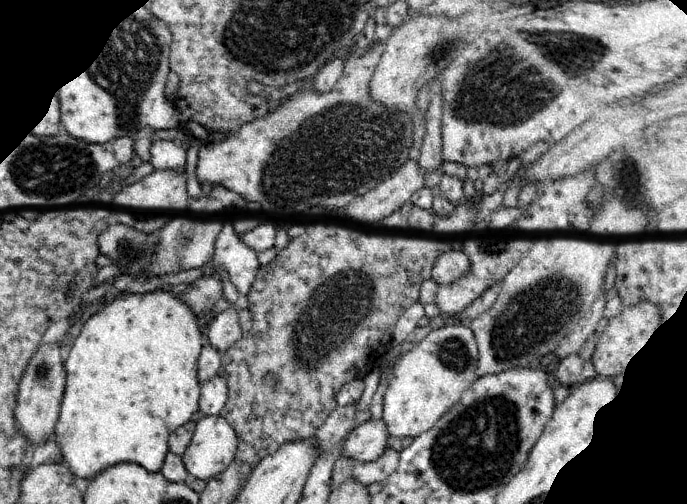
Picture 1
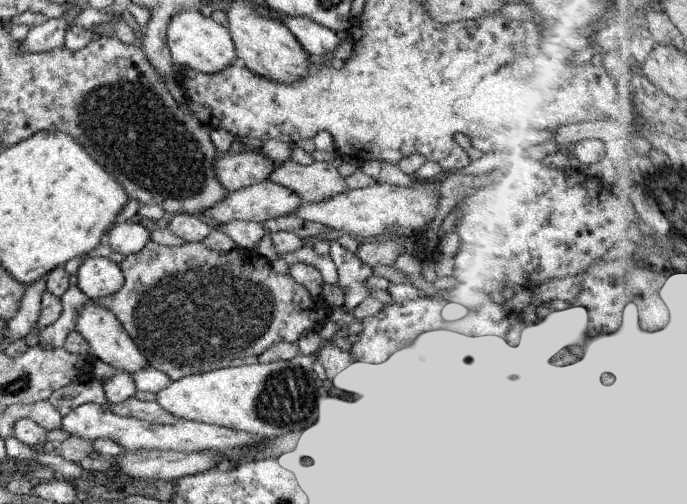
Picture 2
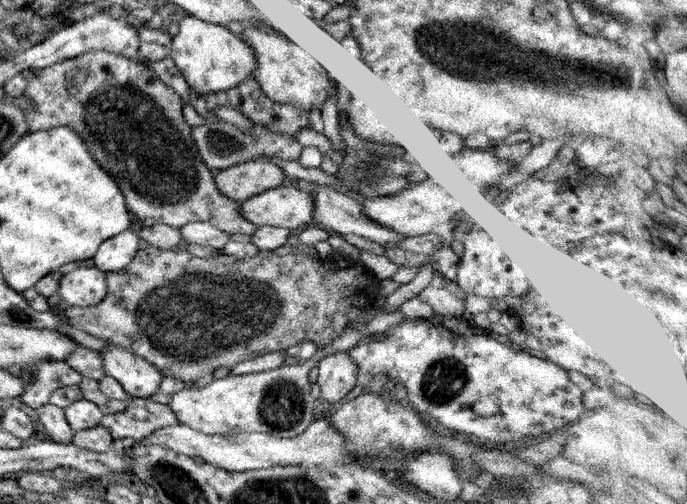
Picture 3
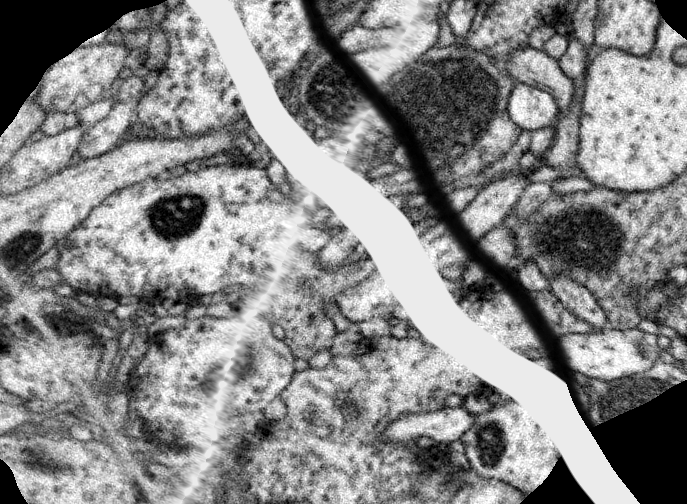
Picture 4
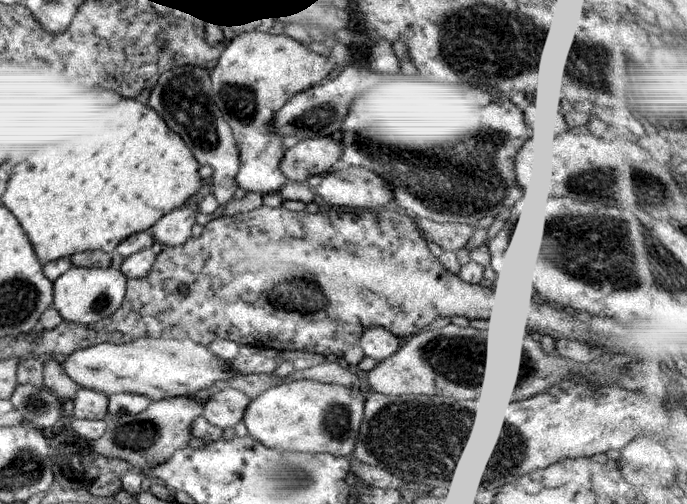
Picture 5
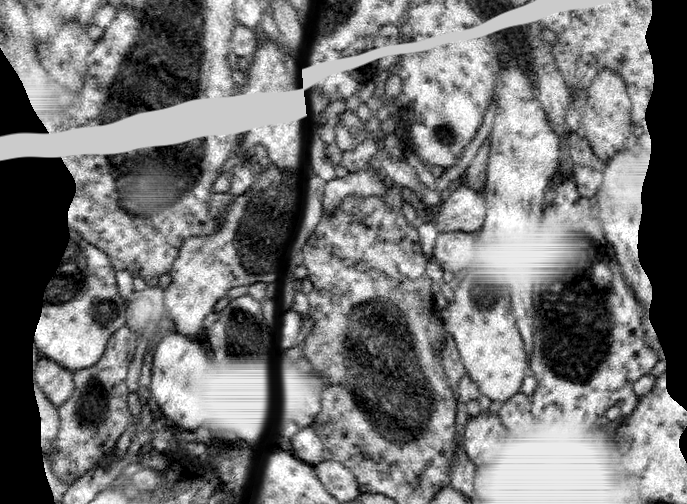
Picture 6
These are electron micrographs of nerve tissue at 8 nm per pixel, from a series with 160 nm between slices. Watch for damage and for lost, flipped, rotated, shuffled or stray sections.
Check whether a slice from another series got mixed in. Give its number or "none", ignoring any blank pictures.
none

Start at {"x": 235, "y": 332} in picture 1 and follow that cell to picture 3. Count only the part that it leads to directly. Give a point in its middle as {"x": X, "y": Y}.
{"x": 194, "y": 234}

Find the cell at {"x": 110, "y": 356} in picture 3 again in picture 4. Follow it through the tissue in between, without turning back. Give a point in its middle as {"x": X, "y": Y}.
{"x": 527, "y": 65}

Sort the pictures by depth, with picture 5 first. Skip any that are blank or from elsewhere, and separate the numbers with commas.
5, 1, 6, 3, 2, 4

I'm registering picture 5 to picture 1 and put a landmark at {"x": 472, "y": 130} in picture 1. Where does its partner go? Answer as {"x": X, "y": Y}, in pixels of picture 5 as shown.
{"x": 544, "y": 260}

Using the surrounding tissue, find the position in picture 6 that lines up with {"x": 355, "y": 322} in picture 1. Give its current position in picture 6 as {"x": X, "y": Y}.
{"x": 401, "y": 325}

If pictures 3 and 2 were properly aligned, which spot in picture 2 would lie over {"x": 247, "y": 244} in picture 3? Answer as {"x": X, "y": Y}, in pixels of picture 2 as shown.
{"x": 259, "y": 237}

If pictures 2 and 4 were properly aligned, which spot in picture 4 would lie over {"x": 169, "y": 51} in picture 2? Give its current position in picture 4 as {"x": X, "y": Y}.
{"x": 586, "y": 337}

